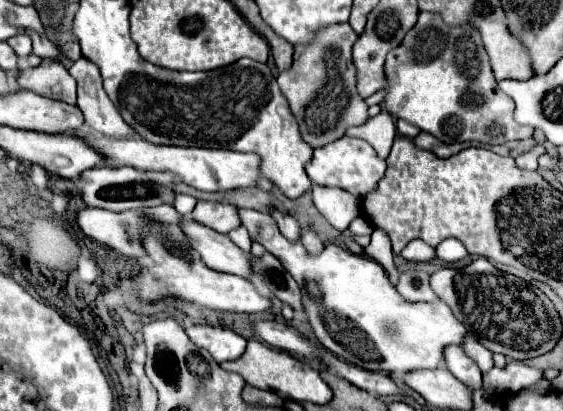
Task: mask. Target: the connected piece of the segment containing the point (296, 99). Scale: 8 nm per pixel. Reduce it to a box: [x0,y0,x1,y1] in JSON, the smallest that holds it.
[278,24,368,148]

